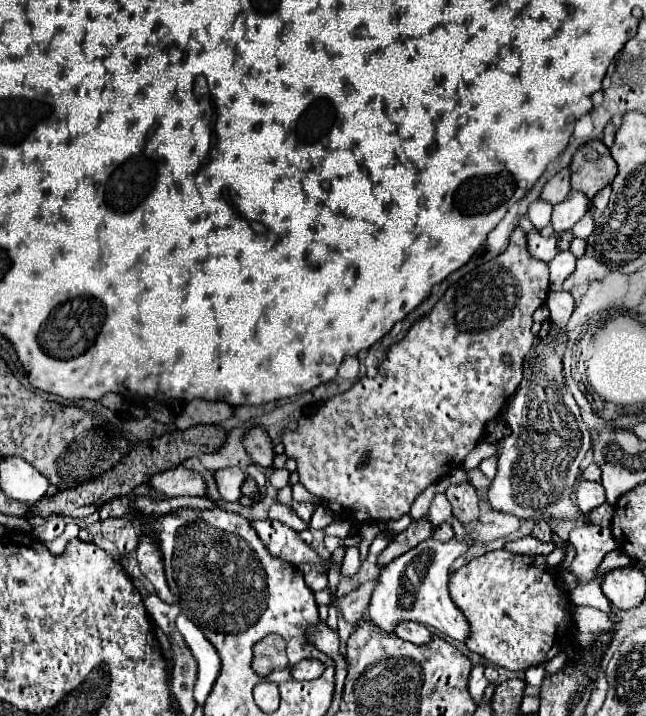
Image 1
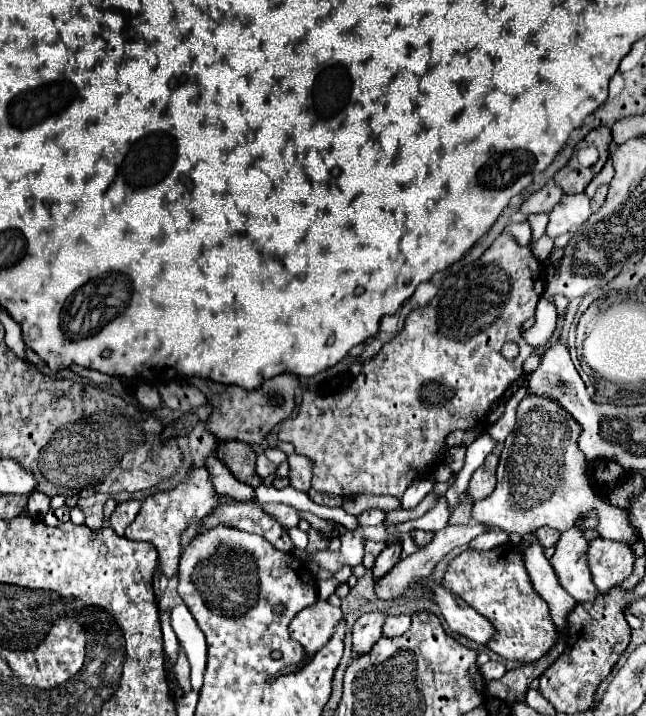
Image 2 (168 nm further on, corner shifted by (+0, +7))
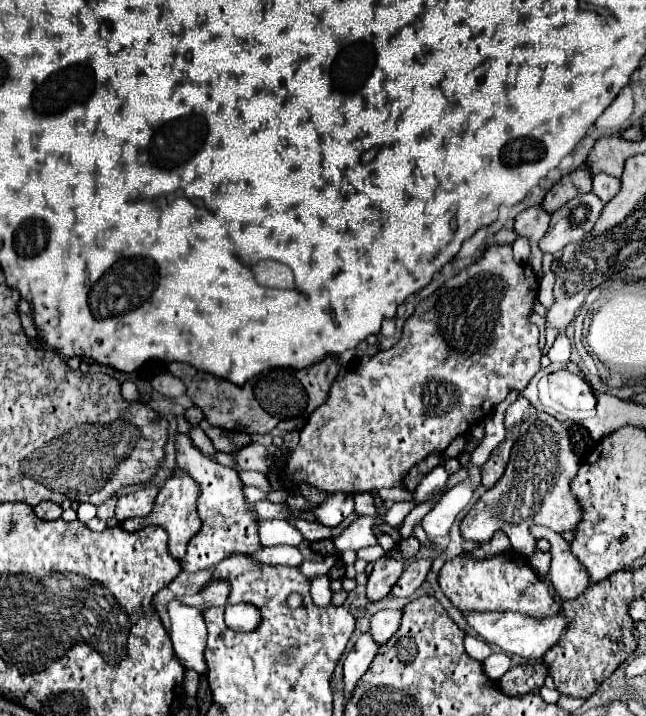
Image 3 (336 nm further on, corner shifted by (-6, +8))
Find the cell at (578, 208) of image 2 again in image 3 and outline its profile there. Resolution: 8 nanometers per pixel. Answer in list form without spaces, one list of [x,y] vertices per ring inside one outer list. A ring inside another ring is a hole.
[[[592,192],[580,194],[552,214],[548,232],[540,240],[540,250],[558,254],[566,244],[580,240],[600,216],[604,204]]]

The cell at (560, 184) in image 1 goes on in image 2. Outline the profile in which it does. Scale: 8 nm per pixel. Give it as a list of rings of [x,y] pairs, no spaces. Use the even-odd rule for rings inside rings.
[[[550,179],[540,191],[536,191],[534,195],[530,195],[524,203],[522,203],[522,207],[520,207],[520,211],[524,213],[524,215],[534,215],[534,213],[550,213],[552,211],[552,207],[560,201],[560,197],[562,197],[564,193],[562,191],[558,191],[558,187],[554,185],[554,181]]]

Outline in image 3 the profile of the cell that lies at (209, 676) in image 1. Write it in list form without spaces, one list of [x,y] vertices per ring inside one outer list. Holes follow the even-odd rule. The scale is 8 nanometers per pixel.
[[[178,600],[168,604],[170,612],[170,639],[175,656],[184,668],[196,670],[200,676],[206,674],[204,648],[206,648],[206,624],[202,612],[192,606],[184,606]]]

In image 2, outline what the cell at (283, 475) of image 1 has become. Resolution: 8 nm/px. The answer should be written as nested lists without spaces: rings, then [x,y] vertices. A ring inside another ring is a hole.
[[[258,455],[258,461],[256,461],[256,473],[258,473],[262,479],[266,479],[266,477],[270,477],[274,471],[276,471],[276,465],[274,465],[272,461],[268,461],[266,455]]]

